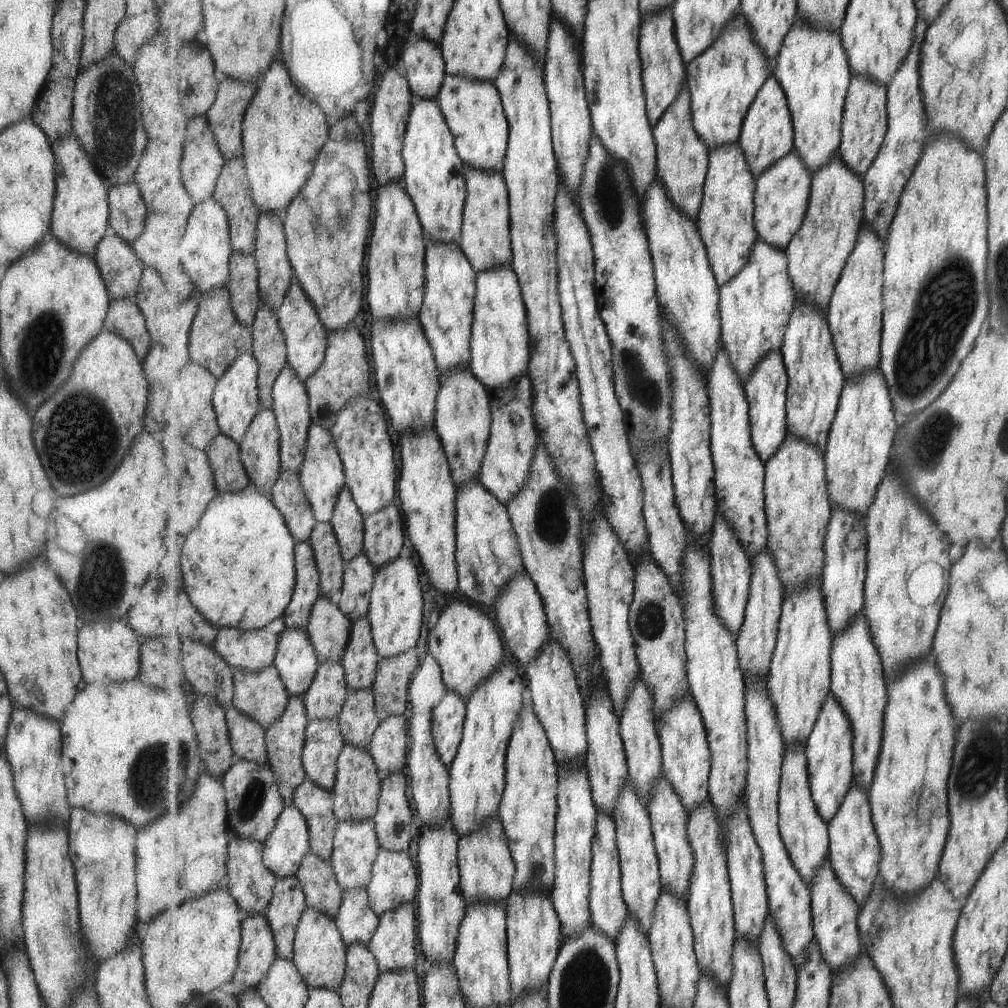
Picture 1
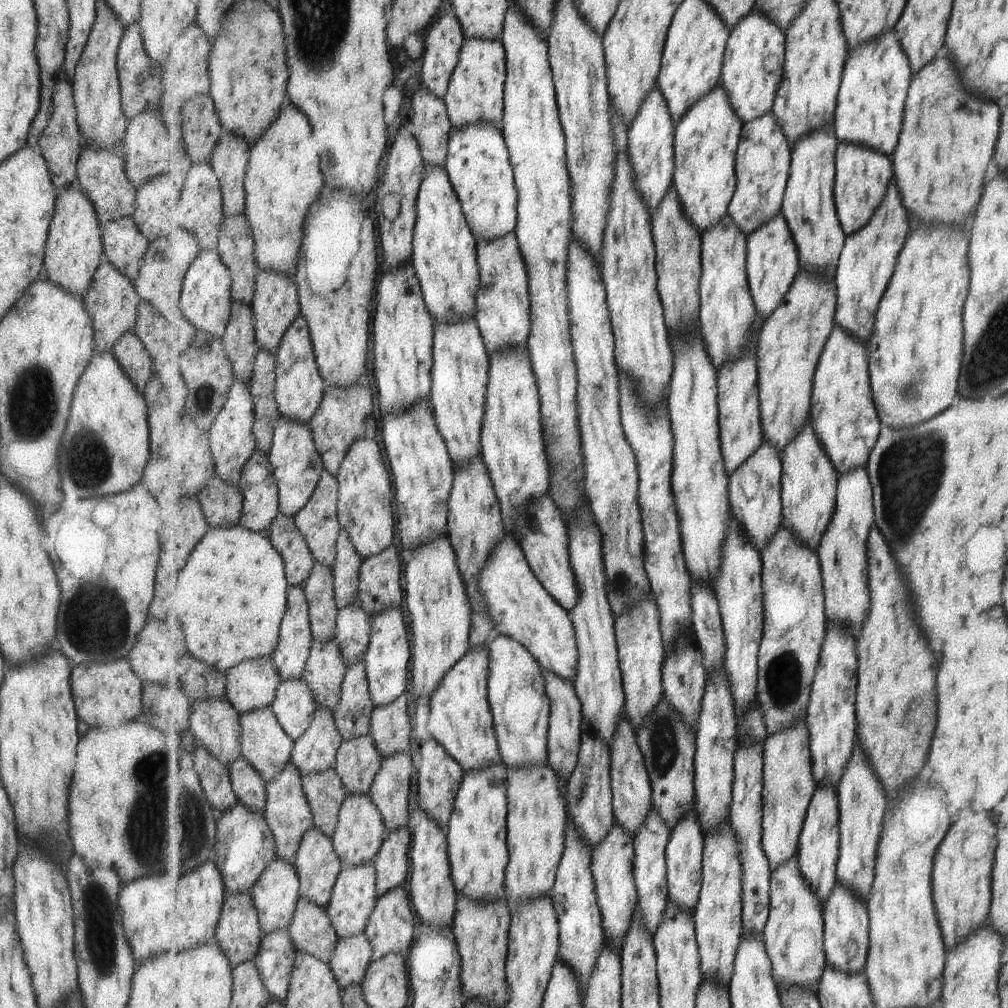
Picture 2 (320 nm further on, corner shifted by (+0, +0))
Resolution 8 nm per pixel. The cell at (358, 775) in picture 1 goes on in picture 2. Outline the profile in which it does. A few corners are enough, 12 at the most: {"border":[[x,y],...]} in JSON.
{"border":[[369,794],[347,795],[332,838],[342,866],[373,864],[386,822]]}

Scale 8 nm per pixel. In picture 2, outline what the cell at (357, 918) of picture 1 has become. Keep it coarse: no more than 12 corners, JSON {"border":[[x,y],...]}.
{"border":[[365,932],[340,939],[330,967],[343,992],[374,960]]}

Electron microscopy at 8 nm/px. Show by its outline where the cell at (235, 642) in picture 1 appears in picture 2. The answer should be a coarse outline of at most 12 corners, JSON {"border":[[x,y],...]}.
{"border":[[272,657],[227,672],[226,698],[240,714],[273,706],[282,676]]}

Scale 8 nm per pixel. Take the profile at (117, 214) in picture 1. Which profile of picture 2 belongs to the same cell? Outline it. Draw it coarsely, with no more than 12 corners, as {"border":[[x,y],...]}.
{"border":[[131,217],[101,230],[104,260],[133,280],[148,240]]}

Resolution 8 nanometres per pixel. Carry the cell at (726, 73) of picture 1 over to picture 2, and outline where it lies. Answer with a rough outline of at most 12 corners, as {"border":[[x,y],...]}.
{"border":[[720,84],[676,126],[674,189],[701,236],[730,212],[744,126]]}

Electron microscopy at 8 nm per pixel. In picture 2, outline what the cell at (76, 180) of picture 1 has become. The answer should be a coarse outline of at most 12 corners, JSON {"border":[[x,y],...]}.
{"border":[[57,191],[42,275],[83,298],[104,259],[96,210]]}

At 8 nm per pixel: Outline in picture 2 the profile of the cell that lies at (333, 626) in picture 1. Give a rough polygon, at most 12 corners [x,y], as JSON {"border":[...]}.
{"border":[[336,638],[314,641],[303,678],[334,714],[348,666]]}

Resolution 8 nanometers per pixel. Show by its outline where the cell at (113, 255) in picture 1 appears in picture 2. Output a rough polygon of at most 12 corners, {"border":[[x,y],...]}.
{"border":[[103,259],[82,298],[95,355],[131,331],[140,298]]}

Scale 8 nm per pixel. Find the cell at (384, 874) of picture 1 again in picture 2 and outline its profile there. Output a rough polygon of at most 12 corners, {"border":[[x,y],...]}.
{"border":[[409,894],[378,897],[365,936],[373,958],[408,954],[415,938]]}

